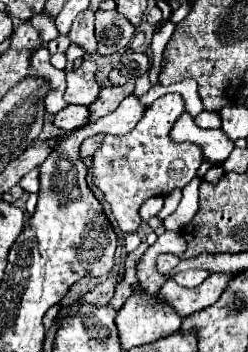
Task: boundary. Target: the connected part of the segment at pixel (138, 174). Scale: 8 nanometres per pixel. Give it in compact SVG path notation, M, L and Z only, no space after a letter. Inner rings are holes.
M170 93L164 95L160 99L156 99L150 107L146 107L142 119L138 121L138 125L124 137L114 137L114 135L106 135L100 143L100 147L96 149L96 153L92 155L92 179L94 185L104 193L104 201L110 205L112 215L118 223L118 229L124 233L134 233L140 225L140 215L138 209L140 205L156 195L168 195L170 191L174 191L176 187L184 187L186 183L192 181L192 177L196 175L196 169L202 165L202 151L196 145L182 145L182 143L172 143L168 133L174 125L174 121L180 117L180 113L184 111L184 101L178 93Z

